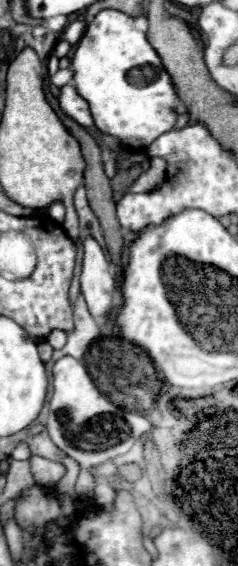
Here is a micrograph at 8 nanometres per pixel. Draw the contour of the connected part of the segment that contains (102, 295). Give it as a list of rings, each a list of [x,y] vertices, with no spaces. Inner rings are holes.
[[[94,238],[84,240],[84,258],[82,258],[82,272],[80,272],[80,286],[86,298],[86,304],[92,316],[104,324],[106,316],[112,312],[114,304],[114,290],[116,282],[110,272],[110,264],[104,256],[104,250]]]

